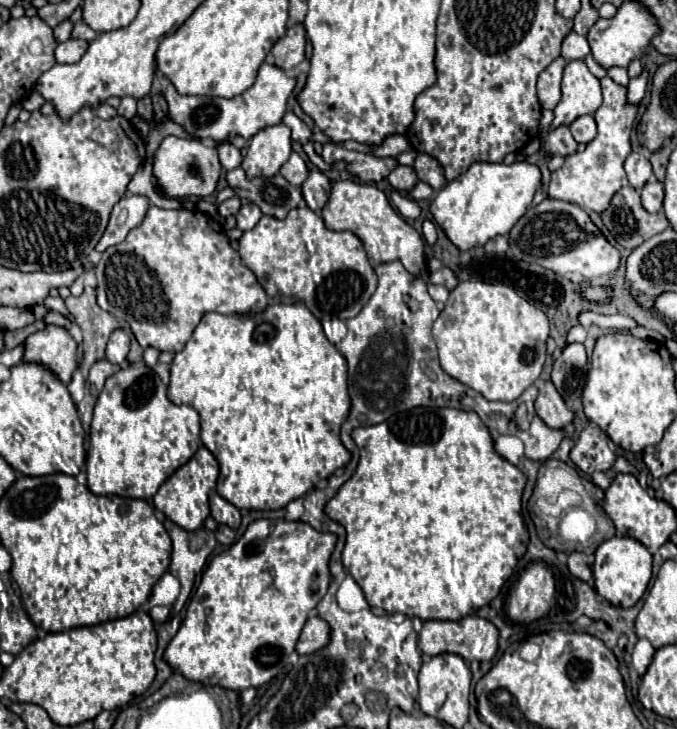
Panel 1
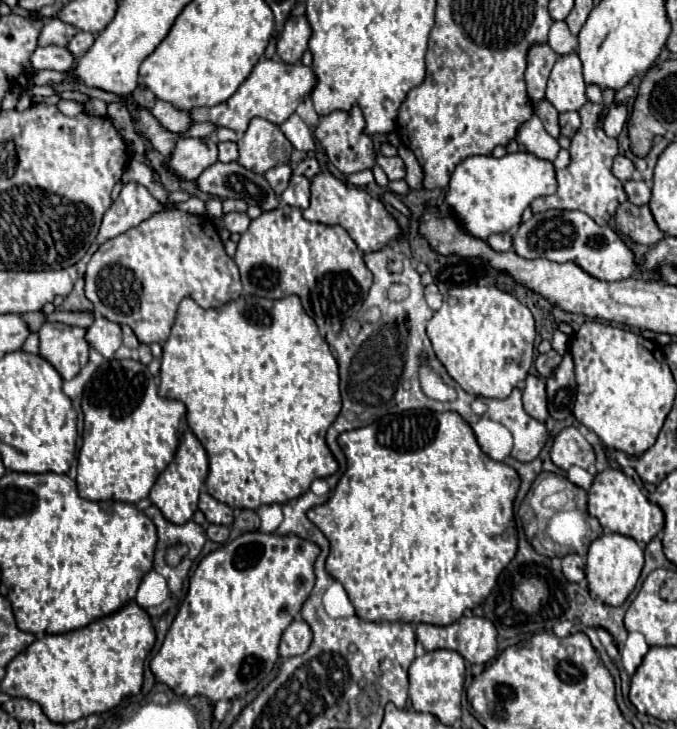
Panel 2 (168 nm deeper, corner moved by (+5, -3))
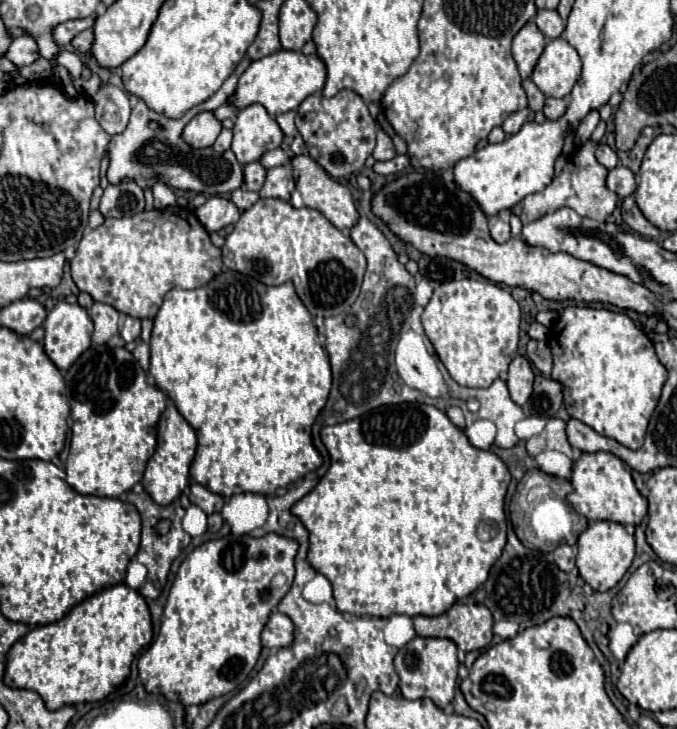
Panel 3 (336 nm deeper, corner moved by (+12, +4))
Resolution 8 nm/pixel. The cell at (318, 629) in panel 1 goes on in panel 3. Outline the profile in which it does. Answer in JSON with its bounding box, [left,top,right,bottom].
[262,611,294,649]

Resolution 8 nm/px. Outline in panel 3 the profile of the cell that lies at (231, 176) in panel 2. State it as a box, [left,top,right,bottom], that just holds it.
[106,57,250,195]

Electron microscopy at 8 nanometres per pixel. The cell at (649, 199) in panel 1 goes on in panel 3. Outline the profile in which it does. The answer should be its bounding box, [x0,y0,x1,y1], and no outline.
[606,165,636,197]

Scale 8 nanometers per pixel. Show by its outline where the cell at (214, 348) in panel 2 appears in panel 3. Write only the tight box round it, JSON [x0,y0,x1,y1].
[150,271,332,497]

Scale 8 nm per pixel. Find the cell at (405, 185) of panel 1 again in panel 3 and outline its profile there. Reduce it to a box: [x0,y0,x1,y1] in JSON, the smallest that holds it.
[372,129,396,161]

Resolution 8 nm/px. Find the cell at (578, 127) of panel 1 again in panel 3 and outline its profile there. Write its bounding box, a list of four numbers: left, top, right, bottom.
[544,97,568,121]

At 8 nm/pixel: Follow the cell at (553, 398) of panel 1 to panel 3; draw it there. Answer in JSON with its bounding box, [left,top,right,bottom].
[508,355,534,405]

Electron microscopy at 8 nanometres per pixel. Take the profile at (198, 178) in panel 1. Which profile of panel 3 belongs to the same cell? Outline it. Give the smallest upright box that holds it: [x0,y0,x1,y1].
[182,111,220,149]

